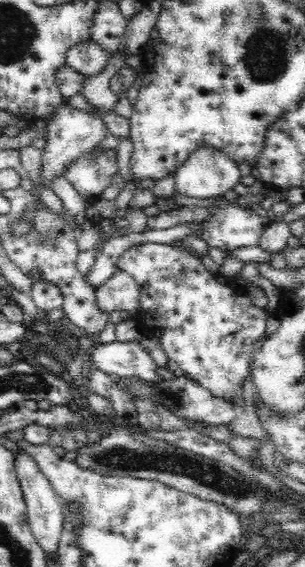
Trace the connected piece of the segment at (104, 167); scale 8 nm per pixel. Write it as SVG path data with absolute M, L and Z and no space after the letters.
M98 145L70 160L62 175L77 190L83 200L99 200L113 182L117 168L117 148Z

